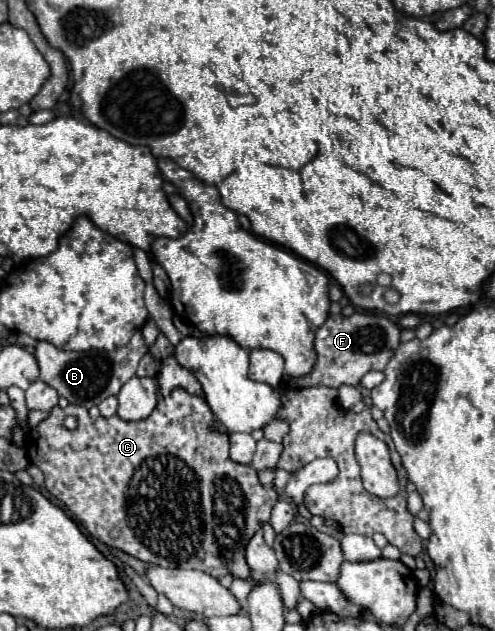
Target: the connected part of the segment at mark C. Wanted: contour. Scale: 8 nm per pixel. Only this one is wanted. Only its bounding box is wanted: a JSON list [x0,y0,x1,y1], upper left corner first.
[24,389,278,577]

